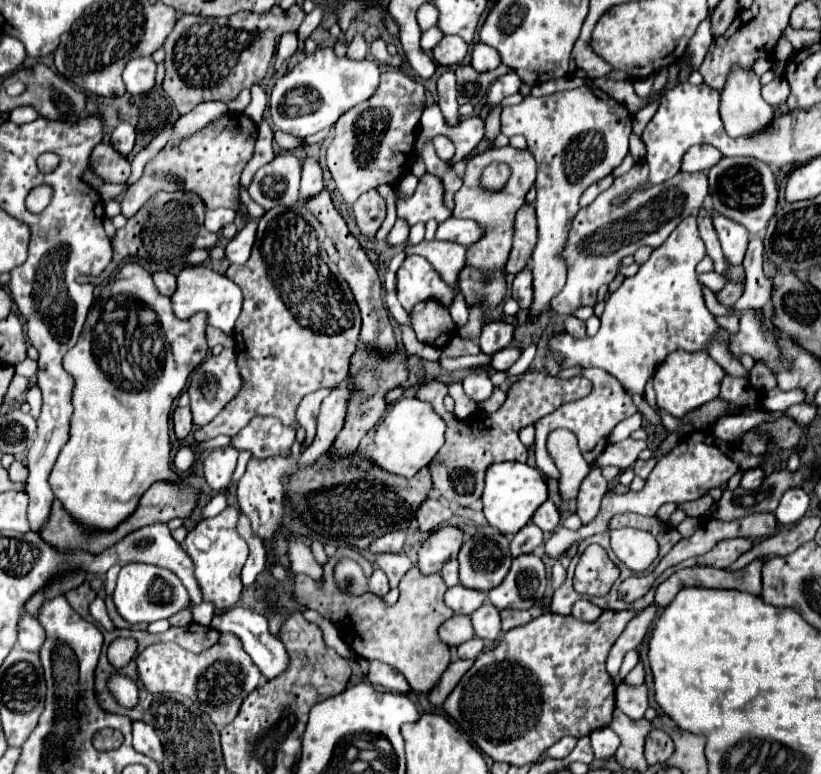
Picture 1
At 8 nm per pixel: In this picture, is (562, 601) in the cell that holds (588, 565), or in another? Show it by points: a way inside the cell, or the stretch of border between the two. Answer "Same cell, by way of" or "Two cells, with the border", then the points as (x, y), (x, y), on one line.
Two cells, with the border (580, 558), (577, 568), (575, 569), (573, 585), (575, 589), (585, 597)

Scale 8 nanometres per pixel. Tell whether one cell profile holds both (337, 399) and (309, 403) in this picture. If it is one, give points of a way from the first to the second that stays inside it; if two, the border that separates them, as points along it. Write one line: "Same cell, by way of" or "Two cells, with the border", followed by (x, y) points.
Two cells, with the border (299, 452), (306, 451), (306, 448), (313, 442), (316, 435), (318, 410), (320, 410), (321, 403), (329, 395), (330, 390)

